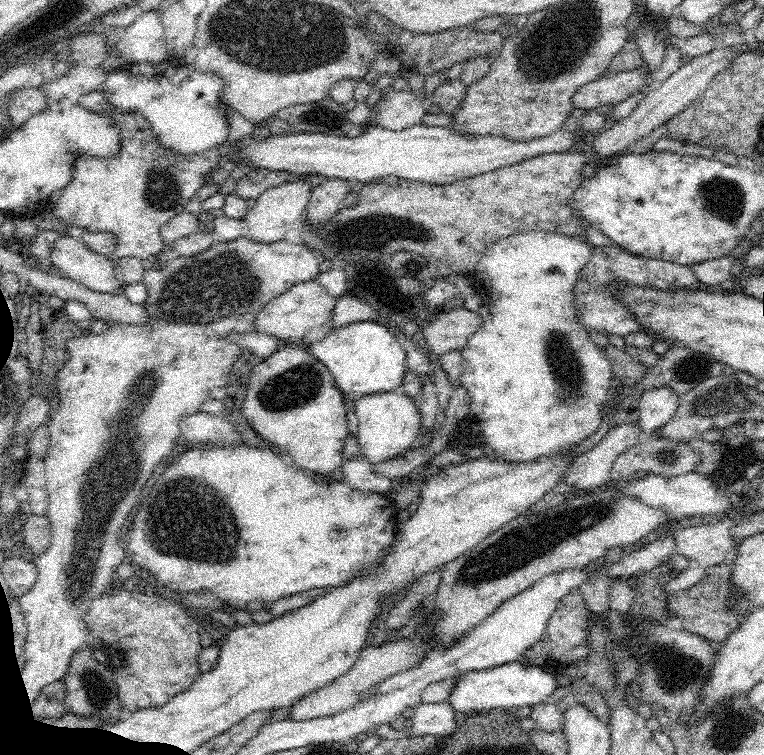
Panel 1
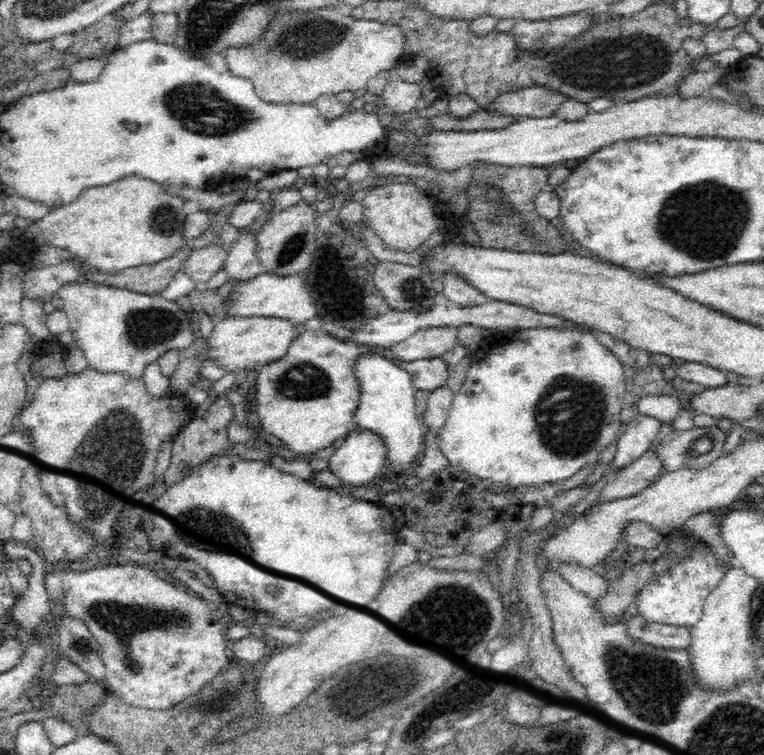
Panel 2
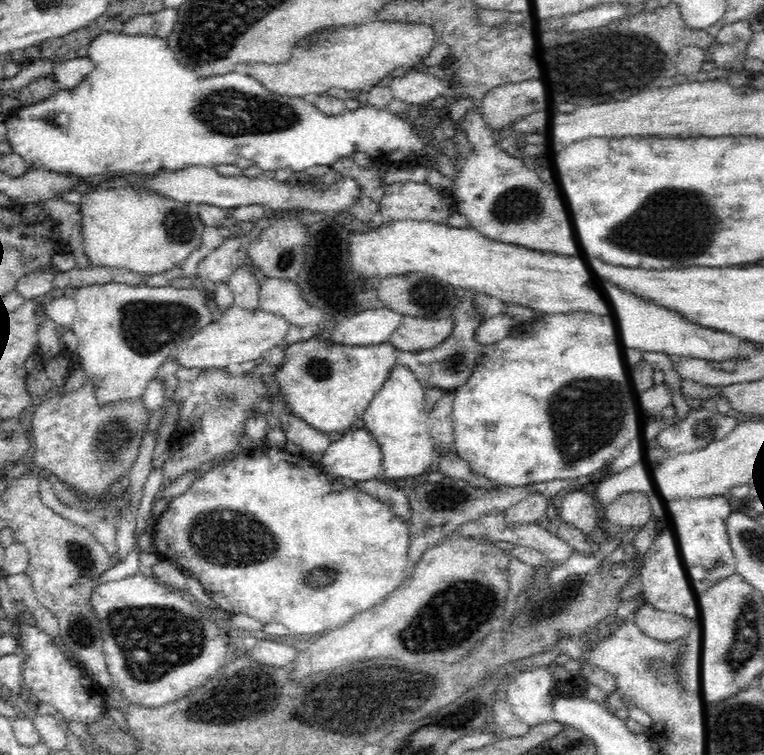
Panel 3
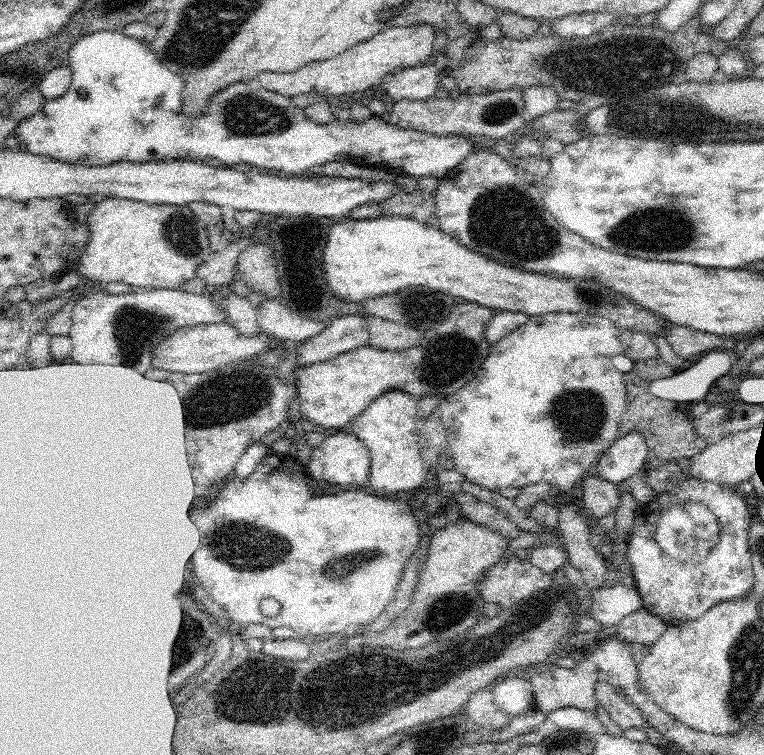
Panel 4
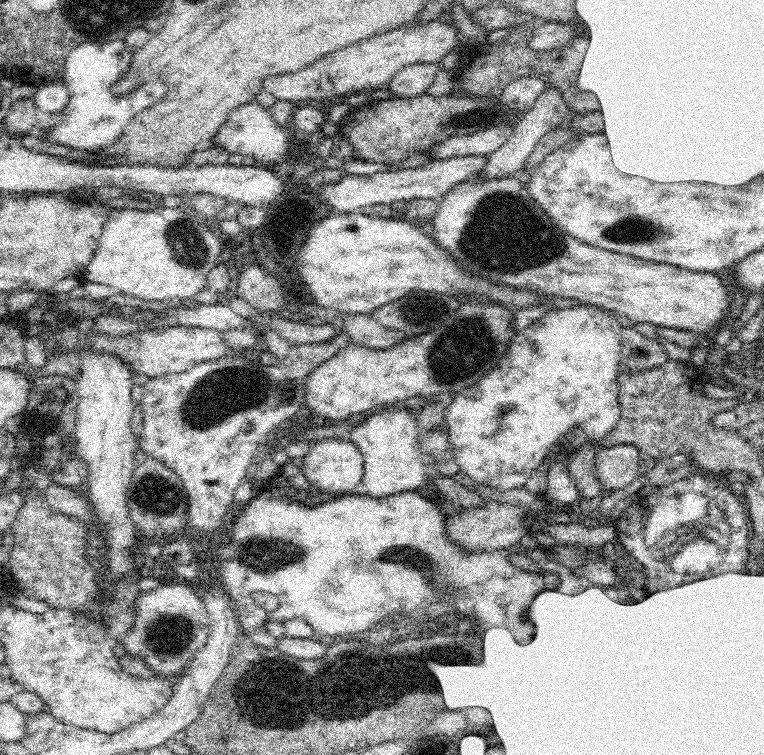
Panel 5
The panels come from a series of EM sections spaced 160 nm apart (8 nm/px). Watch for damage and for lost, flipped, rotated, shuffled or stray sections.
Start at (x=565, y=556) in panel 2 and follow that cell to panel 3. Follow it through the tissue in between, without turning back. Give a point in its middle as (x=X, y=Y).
(x=754, y=446)

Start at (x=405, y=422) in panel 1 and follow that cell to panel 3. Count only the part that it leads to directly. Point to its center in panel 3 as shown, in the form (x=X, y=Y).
(x=355, y=457)

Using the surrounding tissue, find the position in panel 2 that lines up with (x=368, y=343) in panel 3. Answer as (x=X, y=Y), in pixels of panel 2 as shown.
(x=358, y=351)

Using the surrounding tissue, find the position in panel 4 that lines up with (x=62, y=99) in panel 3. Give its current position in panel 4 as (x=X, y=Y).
(x=59, y=100)

